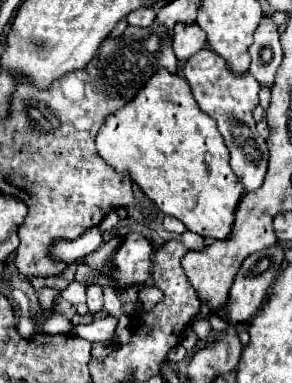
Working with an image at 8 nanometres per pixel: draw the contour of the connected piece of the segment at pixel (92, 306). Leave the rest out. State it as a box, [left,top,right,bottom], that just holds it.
[86,284,102,314]

